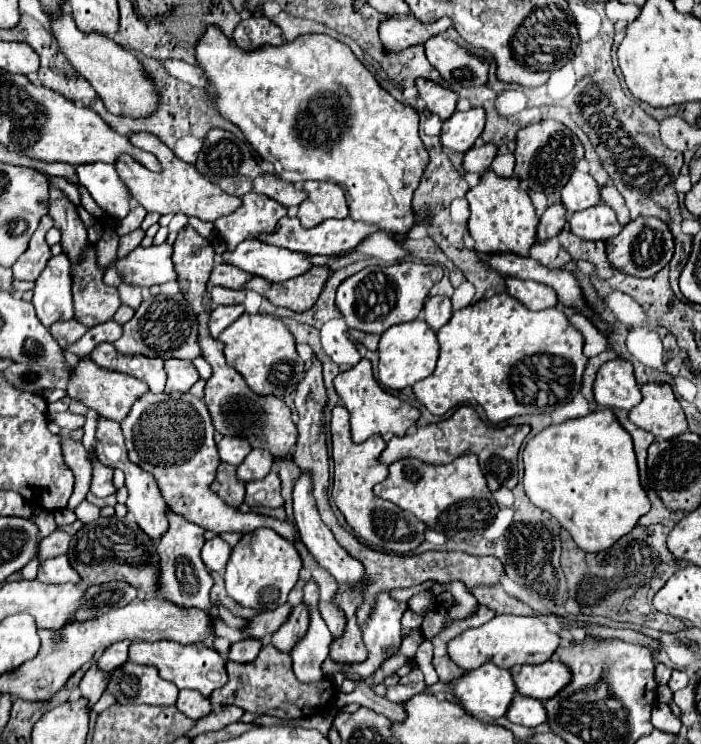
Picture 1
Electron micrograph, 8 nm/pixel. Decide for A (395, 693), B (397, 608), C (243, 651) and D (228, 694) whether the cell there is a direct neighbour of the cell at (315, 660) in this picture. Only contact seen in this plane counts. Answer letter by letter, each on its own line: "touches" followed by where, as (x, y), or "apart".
A: apart
B: touches (322, 666)
C: apart
D: touches (297, 677)

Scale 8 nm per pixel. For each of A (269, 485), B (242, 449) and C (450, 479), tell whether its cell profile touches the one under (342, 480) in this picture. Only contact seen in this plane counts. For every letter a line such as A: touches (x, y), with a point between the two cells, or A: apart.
A: apart
B: apart
C: touches (395, 503)

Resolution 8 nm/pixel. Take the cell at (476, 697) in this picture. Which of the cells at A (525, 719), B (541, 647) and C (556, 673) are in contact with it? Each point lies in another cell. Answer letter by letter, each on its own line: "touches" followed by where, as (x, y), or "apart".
A: touches (509, 704)
B: touches (481, 665)
C: touches (513, 681)

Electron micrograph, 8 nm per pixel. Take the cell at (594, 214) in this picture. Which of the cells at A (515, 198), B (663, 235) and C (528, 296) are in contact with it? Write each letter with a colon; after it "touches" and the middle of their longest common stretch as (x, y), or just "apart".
A: apart
B: touches (615, 235)
C: apart

